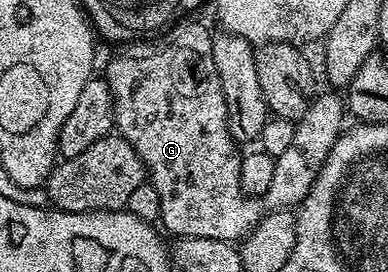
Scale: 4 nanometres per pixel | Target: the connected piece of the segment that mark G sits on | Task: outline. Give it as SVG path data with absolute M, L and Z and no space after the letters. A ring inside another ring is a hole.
M184 19L172 26L159 38L160 45L152 45L156 43L140 43L135 46L133 53L120 53L108 65L108 74L106 80L110 91L112 92L112 115L114 118L114 129L119 136L126 138L130 143L130 147L134 147L134 151L138 151L138 155L142 159L146 170L147 180L158 191L158 196L162 198L162 215L159 219L161 226L165 225L170 232L173 233L173 238L181 237L197 237L198 239L222 239L239 243L247 237L248 233L260 222L266 210L273 209L292 209L299 207L306 199L306 195L310 195L310 187L314 187L314 179L318 179L318 171L322 171L322 163L326 163L326 159L330 155L330 151L334 147L334 143L340 138L341 133L345 132L346 124L344 125L344 117L346 118L346 101L343 96L340 97L339 92L328 91L332 93L321 92L310 103L308 110L296 122L296 130L294 131L294 140L291 141L290 147L286 150L286 155L282 155L276 162L276 174L274 175L274 183L272 189L266 191L263 197L248 197L242 191L240 186L240 174L234 171L234 157L232 161L232 148L234 142L228 136L227 130L228 120L226 119L226 99L222 99L222 83L218 79L218 67L214 67L214 47L212 39L214 36L213 30L208 30L200 21L192 21L194 19Z

